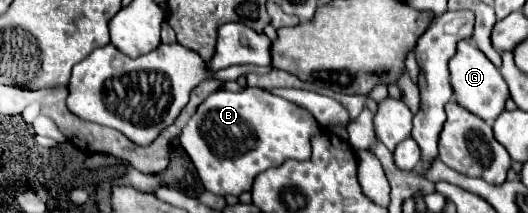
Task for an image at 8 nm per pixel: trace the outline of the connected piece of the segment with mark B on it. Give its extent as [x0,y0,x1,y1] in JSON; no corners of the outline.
[180,88,318,196]

